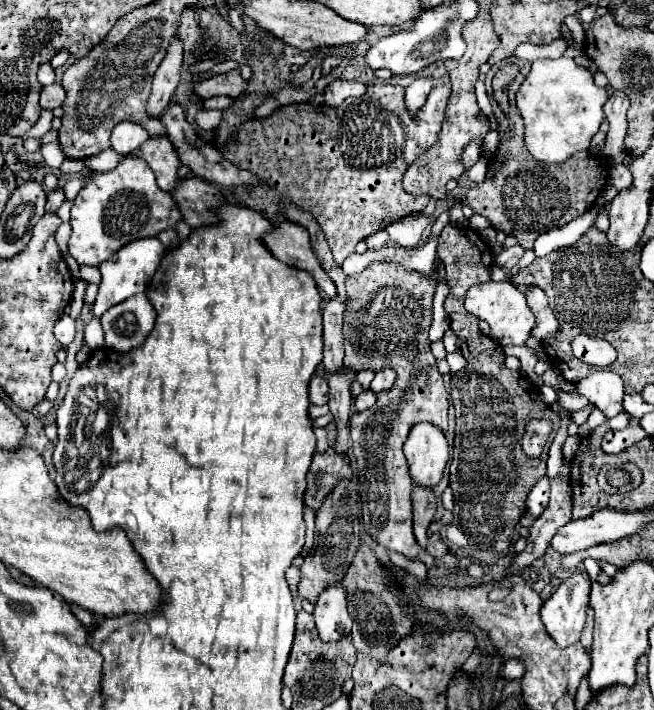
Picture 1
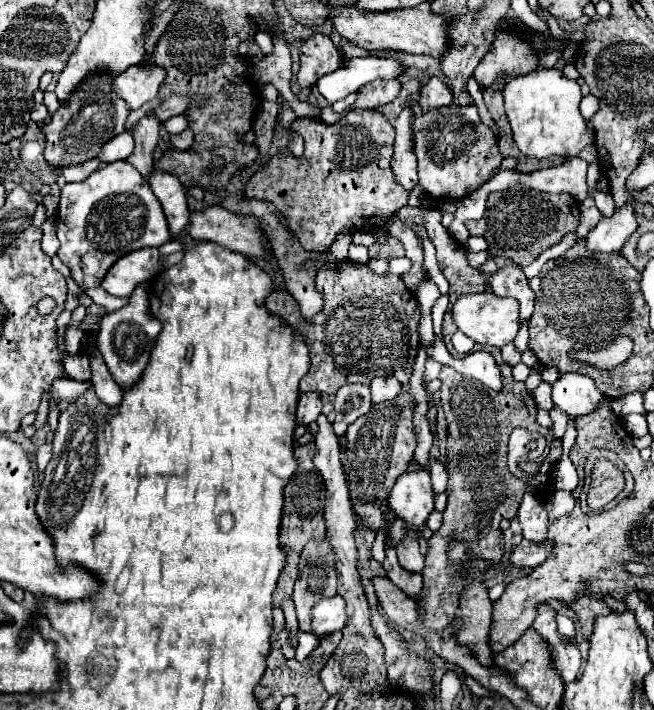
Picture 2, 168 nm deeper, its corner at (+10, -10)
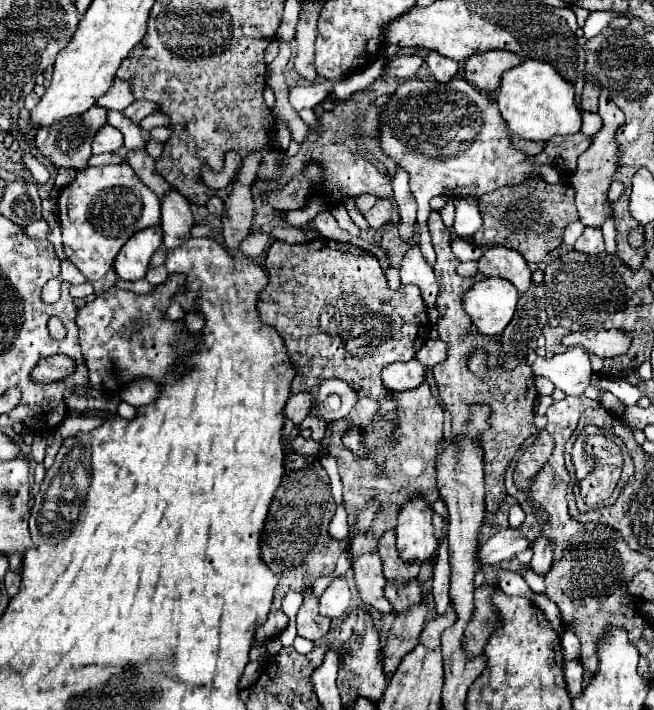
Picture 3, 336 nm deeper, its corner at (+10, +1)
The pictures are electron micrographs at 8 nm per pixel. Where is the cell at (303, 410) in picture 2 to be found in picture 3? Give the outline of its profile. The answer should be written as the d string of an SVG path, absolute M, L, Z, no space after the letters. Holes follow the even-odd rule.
M297 393L291 395L284 408L284 417L291 420L295 425L300 425L309 415L309 407L313 407L311 393Z

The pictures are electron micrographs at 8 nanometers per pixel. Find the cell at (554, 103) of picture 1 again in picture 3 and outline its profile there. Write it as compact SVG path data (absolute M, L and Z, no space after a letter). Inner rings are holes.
M527 59L503 75L497 105L509 129L527 141L549 141L553 135L581 131L581 113L573 101L575 89L549 63Z

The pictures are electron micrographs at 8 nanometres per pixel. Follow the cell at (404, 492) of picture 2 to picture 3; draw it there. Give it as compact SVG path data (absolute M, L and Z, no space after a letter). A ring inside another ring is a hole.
M415 497L401 509L401 521L397 523L397 551L405 563L435 563L437 539L431 525L431 505L425 505L421 497Z

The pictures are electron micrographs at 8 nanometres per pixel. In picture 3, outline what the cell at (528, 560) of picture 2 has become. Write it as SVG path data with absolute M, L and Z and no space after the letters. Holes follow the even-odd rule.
M505 529L491 535L485 543L477 547L477 561L481 565L497 565L501 561L513 559L513 555L525 551L529 545L517 529Z

